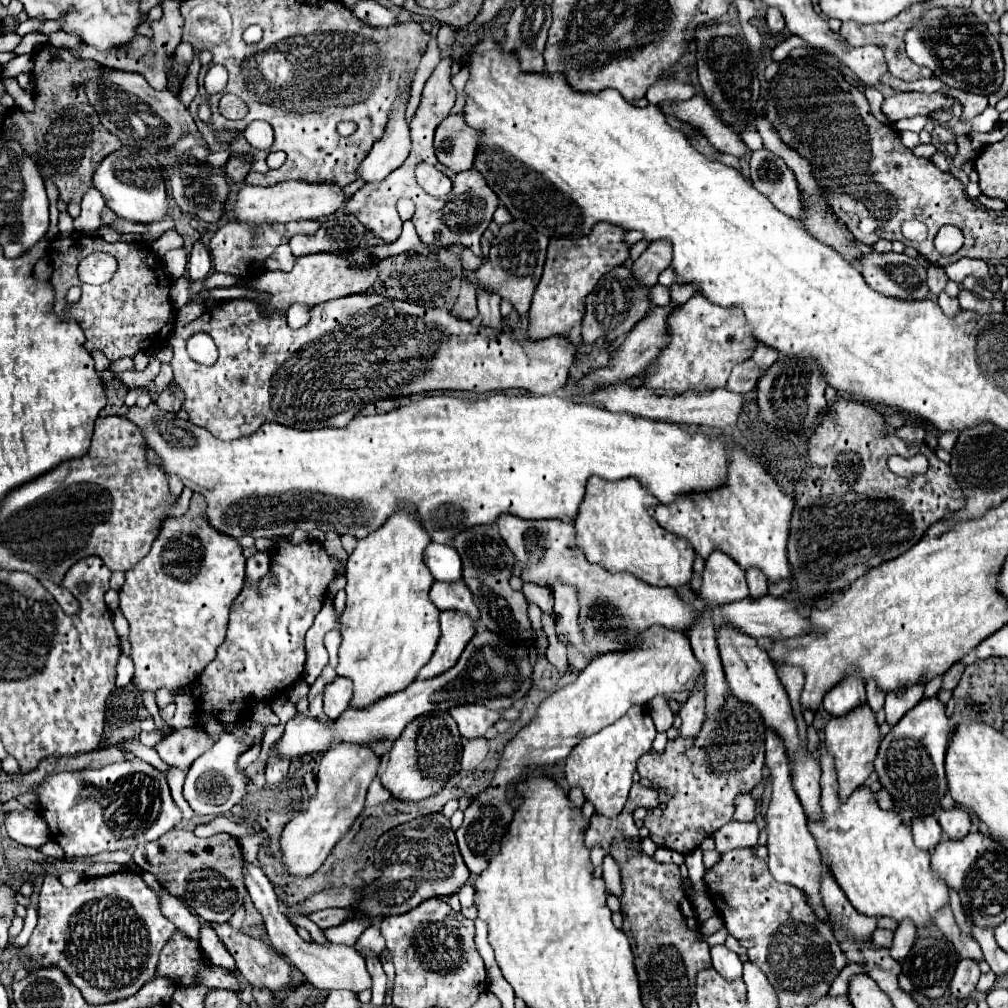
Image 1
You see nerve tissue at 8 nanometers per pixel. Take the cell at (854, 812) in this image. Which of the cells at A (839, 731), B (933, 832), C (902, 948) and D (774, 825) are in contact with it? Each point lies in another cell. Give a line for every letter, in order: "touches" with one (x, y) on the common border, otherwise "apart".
A: touches (836, 774)
B: touches (915, 843)
C: touches (910, 921)
D: touches (815, 841)

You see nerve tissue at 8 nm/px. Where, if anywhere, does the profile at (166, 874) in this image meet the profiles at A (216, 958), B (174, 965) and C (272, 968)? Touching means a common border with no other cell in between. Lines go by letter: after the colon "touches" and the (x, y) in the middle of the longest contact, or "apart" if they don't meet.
A: touches (204, 919)
B: apart
C: touches (217, 922)

